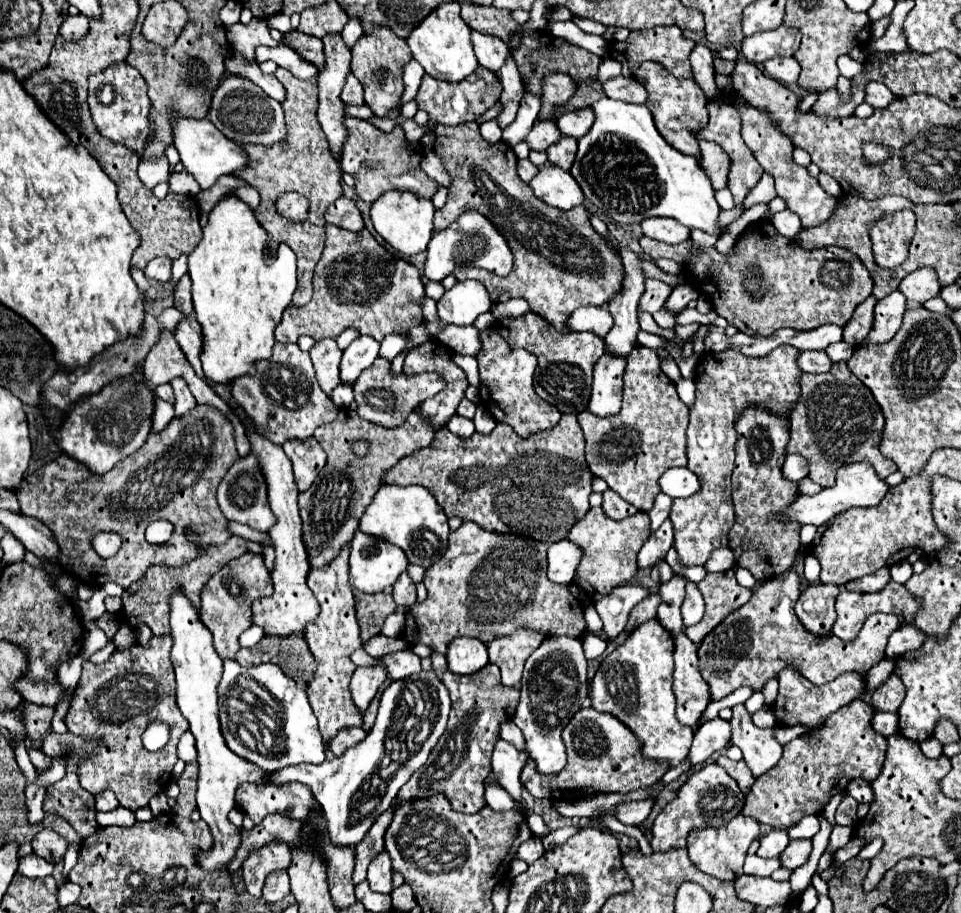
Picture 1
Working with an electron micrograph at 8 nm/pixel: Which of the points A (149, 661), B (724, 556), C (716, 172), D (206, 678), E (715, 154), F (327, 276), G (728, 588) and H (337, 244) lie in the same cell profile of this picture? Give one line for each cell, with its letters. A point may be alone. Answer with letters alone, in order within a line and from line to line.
A
B
C E
D
F H
G

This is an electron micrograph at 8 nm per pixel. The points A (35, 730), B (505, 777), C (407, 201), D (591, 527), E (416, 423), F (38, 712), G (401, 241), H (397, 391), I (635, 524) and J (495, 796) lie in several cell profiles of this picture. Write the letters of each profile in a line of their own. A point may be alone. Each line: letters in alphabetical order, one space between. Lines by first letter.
A F
B
C G
D I
E
H
J

